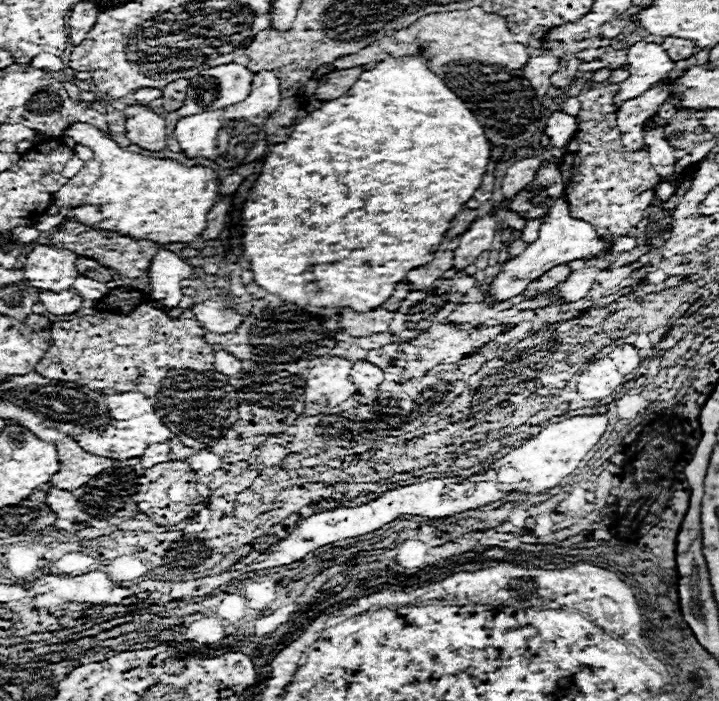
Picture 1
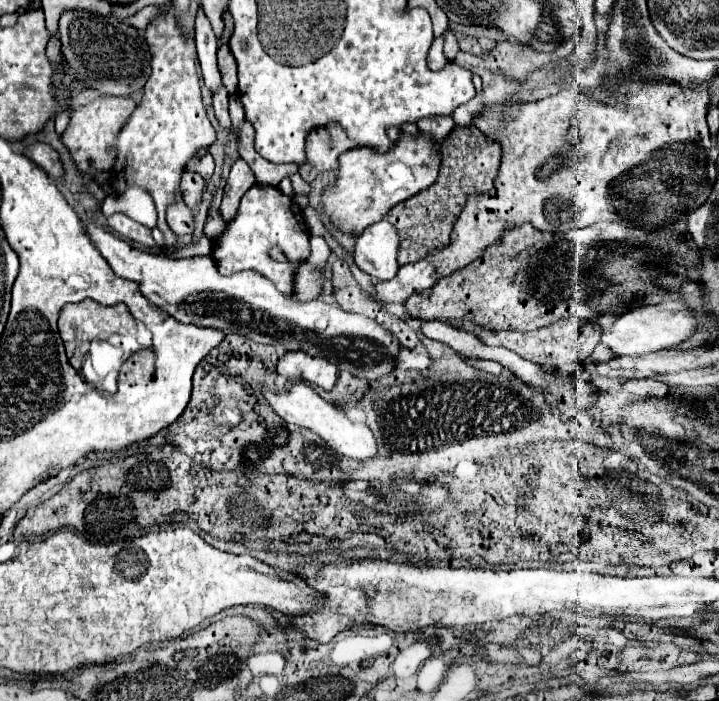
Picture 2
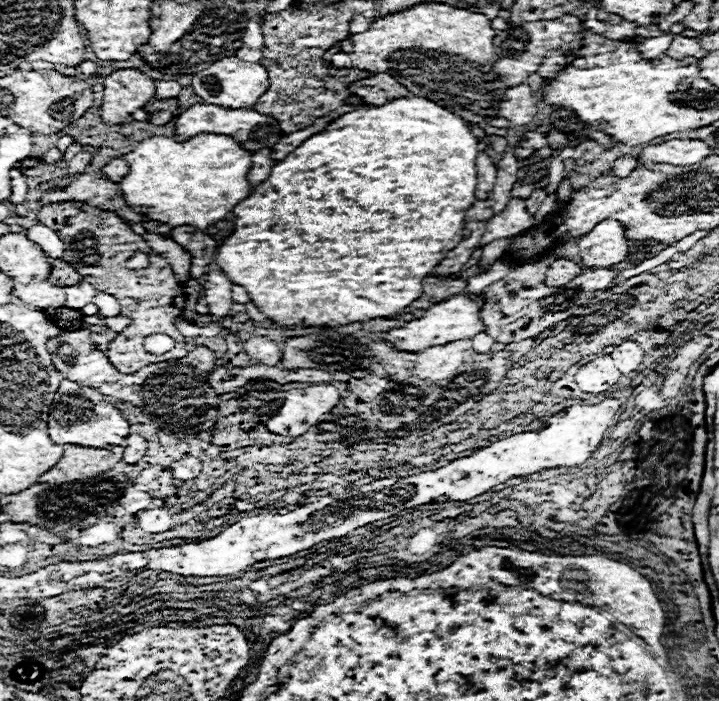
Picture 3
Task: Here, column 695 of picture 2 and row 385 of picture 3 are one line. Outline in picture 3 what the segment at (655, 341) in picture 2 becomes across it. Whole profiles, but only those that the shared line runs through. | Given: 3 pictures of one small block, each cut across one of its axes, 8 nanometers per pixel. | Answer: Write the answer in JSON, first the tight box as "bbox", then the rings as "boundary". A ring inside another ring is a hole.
{"bbox":[268,384,340,436],"boundary":[[[312,384],[286,392],[286,400],[278,414],[268,420],[268,430],[282,436],[300,436],[310,426],[320,422],[320,416],[330,412],[340,402],[340,394],[332,384]]]}

